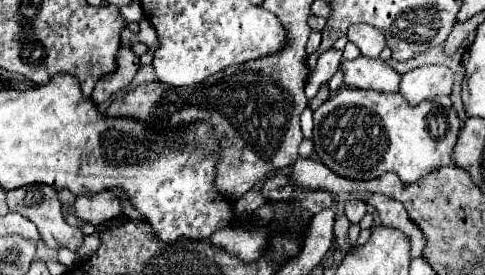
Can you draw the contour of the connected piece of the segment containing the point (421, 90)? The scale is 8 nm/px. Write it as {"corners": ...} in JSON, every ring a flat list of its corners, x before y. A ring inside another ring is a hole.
{"corners":[[421,66,401,78,399,92,411,106,435,96,449,96,453,88,453,72,447,66]]}

